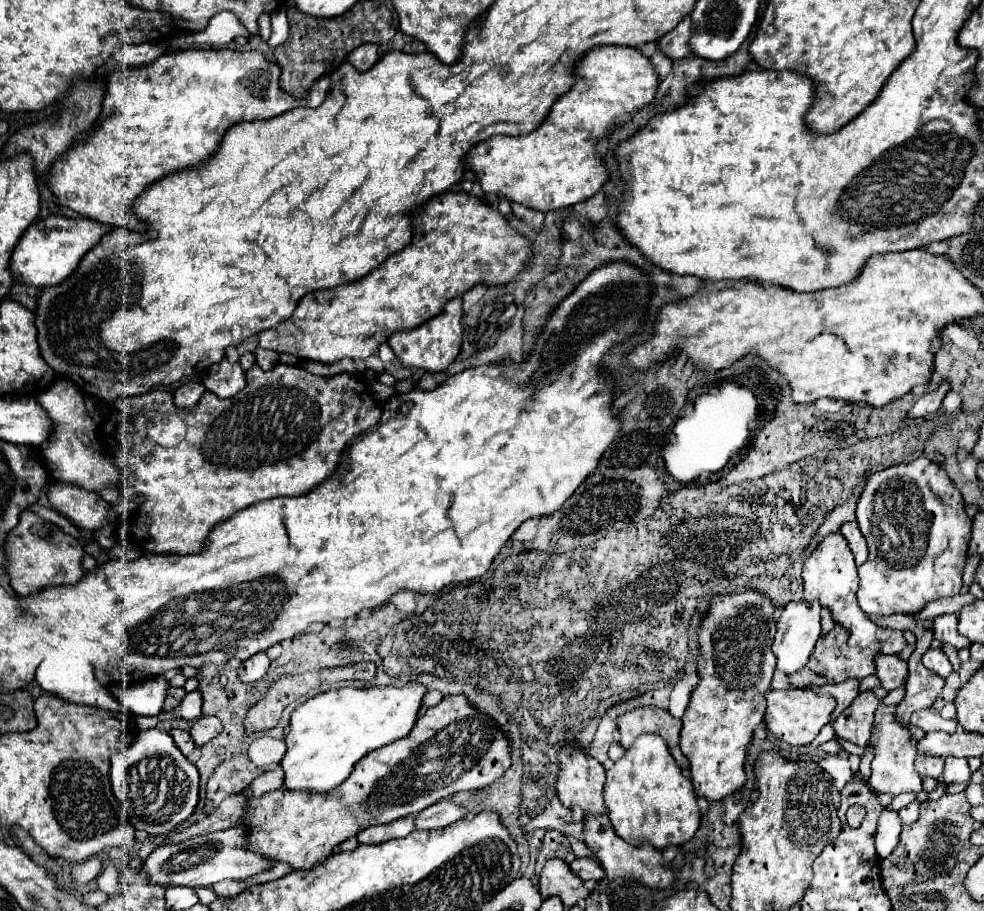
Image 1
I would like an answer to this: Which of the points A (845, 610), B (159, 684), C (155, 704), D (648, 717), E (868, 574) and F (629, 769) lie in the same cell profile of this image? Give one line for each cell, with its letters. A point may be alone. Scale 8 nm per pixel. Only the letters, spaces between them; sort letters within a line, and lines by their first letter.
A
B C
D
E
F

